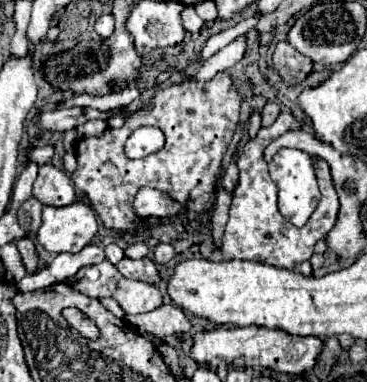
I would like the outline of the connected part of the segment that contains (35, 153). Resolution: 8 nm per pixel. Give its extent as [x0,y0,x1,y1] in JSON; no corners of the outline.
[27,146,53,166]

